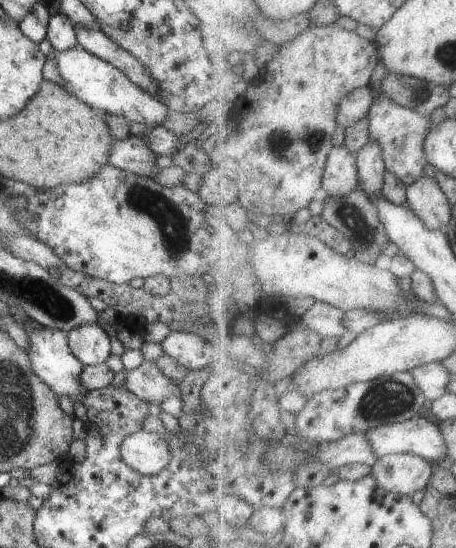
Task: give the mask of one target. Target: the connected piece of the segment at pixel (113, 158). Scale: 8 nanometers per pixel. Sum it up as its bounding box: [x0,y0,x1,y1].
[107,134,162,180]

